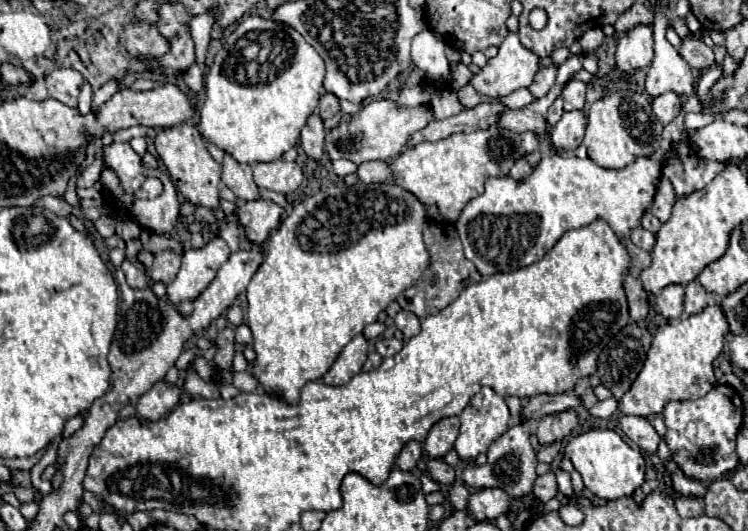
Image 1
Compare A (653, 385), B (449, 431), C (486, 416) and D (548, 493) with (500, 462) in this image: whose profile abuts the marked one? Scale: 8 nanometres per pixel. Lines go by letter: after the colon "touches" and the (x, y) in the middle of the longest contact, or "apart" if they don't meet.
A: apart
B: apart
C: touches (497, 438)
D: touches (533, 484)

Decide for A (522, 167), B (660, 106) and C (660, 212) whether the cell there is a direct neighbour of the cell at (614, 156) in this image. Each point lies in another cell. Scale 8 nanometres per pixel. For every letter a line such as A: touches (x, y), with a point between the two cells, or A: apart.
A: apart
B: touches (655, 114)
C: apart

